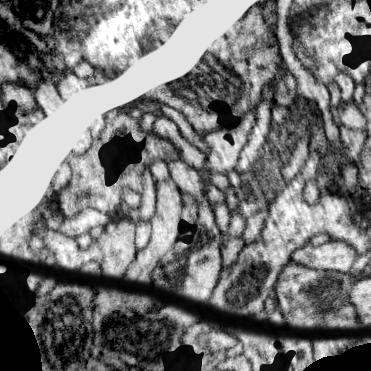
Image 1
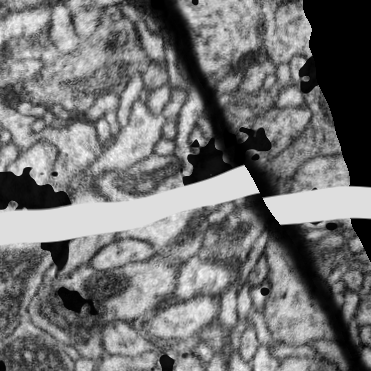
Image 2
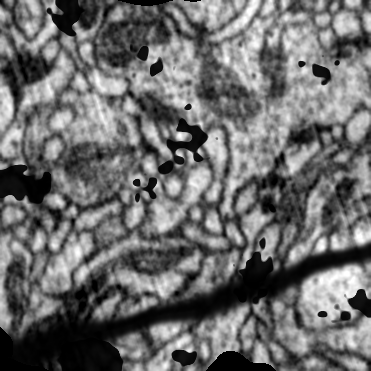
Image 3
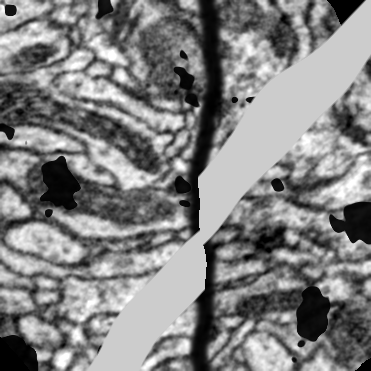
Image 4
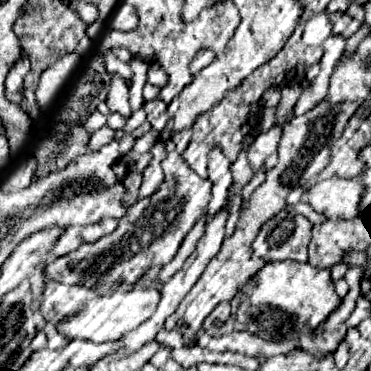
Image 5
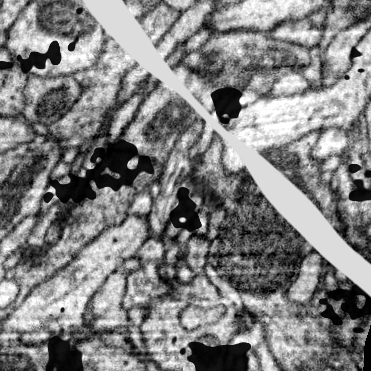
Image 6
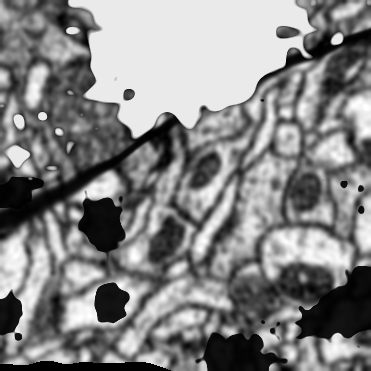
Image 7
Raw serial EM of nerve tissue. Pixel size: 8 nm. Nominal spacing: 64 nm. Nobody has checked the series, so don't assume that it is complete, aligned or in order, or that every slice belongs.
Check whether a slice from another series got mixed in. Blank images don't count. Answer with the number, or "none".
none

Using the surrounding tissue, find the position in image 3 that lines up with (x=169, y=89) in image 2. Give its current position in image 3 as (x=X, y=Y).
(x=186, y=174)

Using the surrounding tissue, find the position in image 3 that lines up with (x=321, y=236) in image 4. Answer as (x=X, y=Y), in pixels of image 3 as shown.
(x=311, y=123)

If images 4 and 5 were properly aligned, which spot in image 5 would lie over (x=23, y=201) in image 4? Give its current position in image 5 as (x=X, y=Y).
(x=87, y=294)

